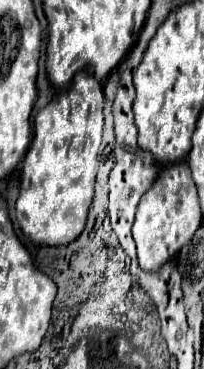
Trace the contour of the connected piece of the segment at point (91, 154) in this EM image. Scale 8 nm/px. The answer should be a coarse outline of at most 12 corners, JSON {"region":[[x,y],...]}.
{"region":[[82,71],[34,119],[16,217],[36,245],[86,227],[102,83]]}

